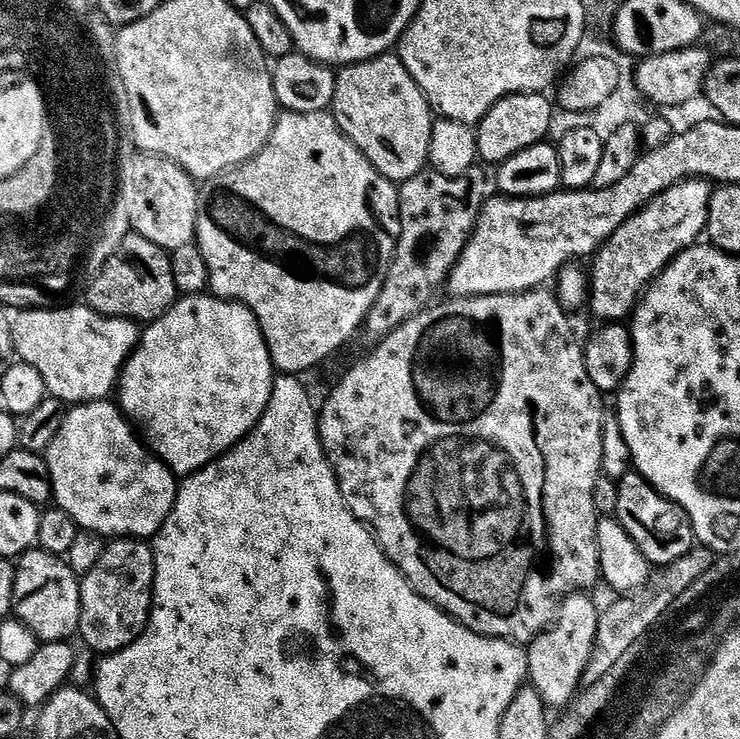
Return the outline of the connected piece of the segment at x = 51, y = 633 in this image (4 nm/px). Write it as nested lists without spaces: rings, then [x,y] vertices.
[[[29,550],[24,553],[23,556],[19,557],[18,563],[14,568],[14,579],[12,582],[12,602],[10,605],[11,611],[14,613],[15,619],[21,620],[24,625],[30,629],[36,636],[37,641],[40,642],[62,642],[67,638],[72,638],[68,636],[75,637],[80,630],[80,582],[81,577],[77,576],[75,572],[70,570],[70,566],[59,556],[51,556],[49,552],[41,552],[39,550]]]

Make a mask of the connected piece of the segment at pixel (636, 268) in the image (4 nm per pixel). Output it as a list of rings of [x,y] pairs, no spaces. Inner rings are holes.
[[[684,178],[679,182],[671,183],[659,194],[653,195],[639,211],[629,215],[596,248],[590,260],[592,261],[592,276],[590,272],[590,304],[592,300],[592,312],[600,319],[600,322],[623,321],[633,309],[641,289],[667,264],[665,257],[669,254],[675,254],[685,246],[691,246],[701,239],[702,233],[708,226],[709,195],[709,181],[703,178]]]

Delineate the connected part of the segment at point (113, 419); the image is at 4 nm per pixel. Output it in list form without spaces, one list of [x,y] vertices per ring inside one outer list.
[[[111,399],[92,400],[89,404],[77,404],[69,407],[63,413],[60,421],[60,429],[54,434],[52,441],[48,443],[46,461],[48,463],[48,478],[52,483],[52,500],[55,507],[66,510],[70,518],[74,518],[77,529],[86,532],[97,532],[99,536],[105,538],[152,538],[159,532],[160,527],[166,522],[170,510],[176,501],[176,490],[178,487],[178,477],[159,456],[153,454],[142,443],[141,437],[134,431],[133,425],[127,416],[120,411],[115,403],[111,404]]]

